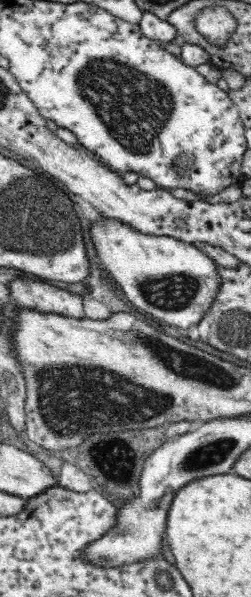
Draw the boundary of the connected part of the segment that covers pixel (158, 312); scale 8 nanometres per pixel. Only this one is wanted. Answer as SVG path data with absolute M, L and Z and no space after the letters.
M104 220L103 227L104 230L101 228L100 222L92 228L95 252L98 251L97 256L103 264L103 268L105 268L105 271L109 271L113 279L121 285L121 289L123 289L123 293L125 293L125 297L129 299L131 305L167 327L179 328L181 332L189 329L191 325L198 325L215 301L215 297L221 289L221 283L223 283L215 260L201 248L166 235L161 235L161 237L143 235L134 229L119 224L119 222L115 222L115 220Z

